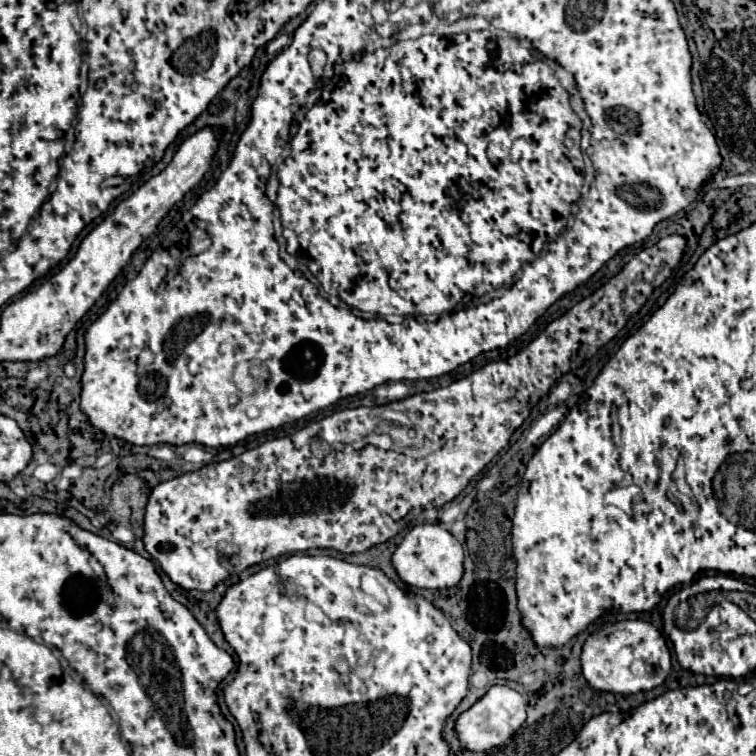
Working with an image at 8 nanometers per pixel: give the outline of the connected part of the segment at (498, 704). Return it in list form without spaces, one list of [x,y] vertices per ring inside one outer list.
[[[492,685],[476,703],[474,707],[466,709],[464,713],[458,715],[454,723],[454,731],[458,735],[458,741],[468,749],[468,751],[488,751],[494,747],[503,745],[514,731],[522,726],[526,721],[526,703],[520,693],[506,685]]]

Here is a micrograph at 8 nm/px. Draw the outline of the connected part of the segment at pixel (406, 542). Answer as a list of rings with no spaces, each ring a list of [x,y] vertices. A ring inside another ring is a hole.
[[[416,525],[396,547],[392,555],[392,567],[396,569],[398,577],[412,587],[420,589],[448,589],[458,585],[462,579],[462,561],[464,561],[464,549],[458,543],[458,539],[446,531],[440,525]]]

